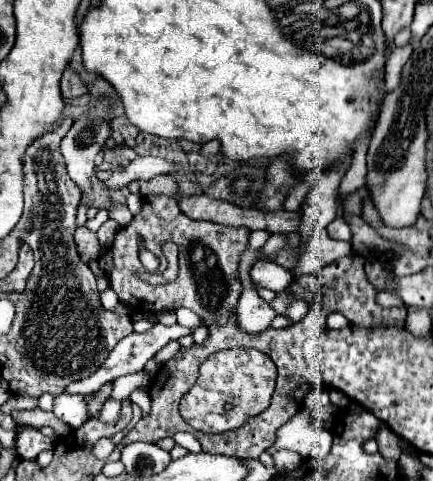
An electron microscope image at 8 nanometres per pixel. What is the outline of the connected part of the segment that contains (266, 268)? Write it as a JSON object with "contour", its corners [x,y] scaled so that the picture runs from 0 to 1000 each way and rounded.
{"contour":[[[612,538],[612,543],[594,543],[580,555],[580,580],[594,597],[612,597],[635,609],[649,609],[677,584],[677,568],[654,559],[649,551]]]}

